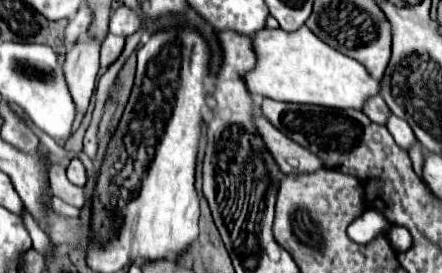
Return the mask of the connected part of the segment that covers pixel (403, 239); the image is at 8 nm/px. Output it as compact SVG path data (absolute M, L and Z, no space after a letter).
M393 226L393 228L389 228L389 232L387 232L385 236L387 236L387 240L391 242L391 246L393 246L395 252L405 252L405 250L409 250L411 244L413 244L413 238L411 238L409 230L403 228L403 226Z

